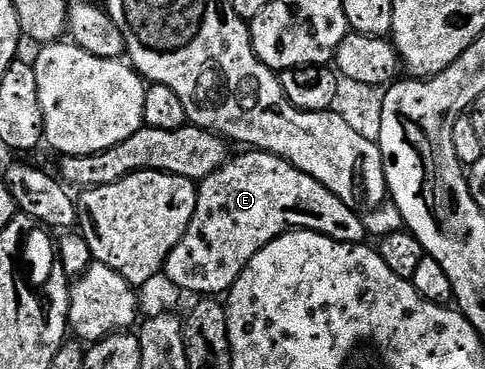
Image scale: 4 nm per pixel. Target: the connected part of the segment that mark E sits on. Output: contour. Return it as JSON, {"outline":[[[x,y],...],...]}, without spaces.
{"outline":[[[256,149],[242,153],[246,154],[231,157],[216,172],[201,179],[192,224],[188,224],[188,232],[166,261],[166,278],[187,295],[225,295],[252,256],[289,230],[311,230],[337,242],[367,241],[363,215],[348,208],[324,184],[275,154]]]}

